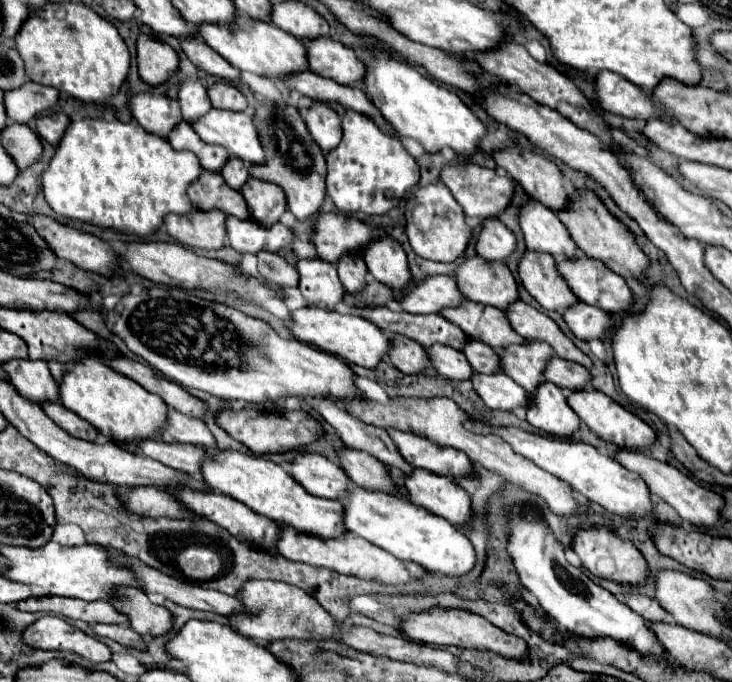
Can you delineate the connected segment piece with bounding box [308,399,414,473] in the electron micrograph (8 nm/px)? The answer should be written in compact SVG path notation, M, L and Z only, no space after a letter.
M308 399L308 403L314 405L318 409L318 413L338 431L340 439L344 441L344 445L348 449L364 451L364 453L376 457L378 461L382 461L384 465L396 467L404 473L412 473L414 467L404 461L404 457L396 449L396 445L390 439L390 435L386 433L386 429L378 429L378 427L372 427L372 425L356 419L354 415L350 415L346 409L340 409L332 401Z

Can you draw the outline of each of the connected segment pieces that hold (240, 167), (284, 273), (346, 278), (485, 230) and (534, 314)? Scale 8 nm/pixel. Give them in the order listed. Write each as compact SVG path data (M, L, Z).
M230 155L230 163L228 163L228 167L224 167L222 175L224 175L226 183L228 183L232 189L240 191L240 189L244 187L244 183L248 181L250 171L248 171L248 167L246 167L244 163L240 163L240 159L236 159L234 155Z
M262 251L258 255L258 273L280 287L298 287L298 269L286 263L280 255L268 255L268 251Z
M346 255L338 263L338 277L348 293L358 293L366 287L368 267L360 255Z
M488 219L482 223L482 233L476 241L476 251L486 261L504 263L516 251L516 237L498 219Z
M516 301L512 307L508 307L506 311L510 325L514 327L514 331L518 331L518 335L522 335L524 339L538 339L548 343L554 353L562 359L574 361L584 365L586 369L592 369L592 361L586 353L582 353L562 331L560 327L542 311L536 311L534 307L526 305L524 301Z

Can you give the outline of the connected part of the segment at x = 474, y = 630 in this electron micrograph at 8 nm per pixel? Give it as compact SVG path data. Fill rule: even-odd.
M434 609L430 613L416 613L404 621L402 631L406 633L406 637L420 641L420 643L430 643L430 645L440 645L440 647L456 645L456 647L464 647L464 649L492 651L492 653L504 655L506 659L516 659L516 661L522 661L528 657L528 647L526 647L524 639L498 629L496 625L492 625L490 621L486 621L480 615L460 611L460 609Z

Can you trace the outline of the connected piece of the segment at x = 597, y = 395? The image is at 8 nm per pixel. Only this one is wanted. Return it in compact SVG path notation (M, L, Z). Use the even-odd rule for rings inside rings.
M586 387L584 391L574 391L568 395L568 403L570 407L576 411L576 415L604 441L614 443L622 449L644 449L650 447L656 441L656 433L636 415L632 415L630 411L626 411L624 407L620 407L616 401L612 401L610 397L606 397L604 393Z

